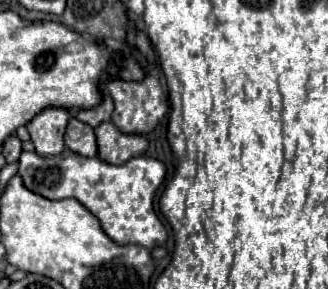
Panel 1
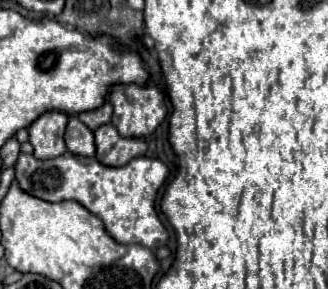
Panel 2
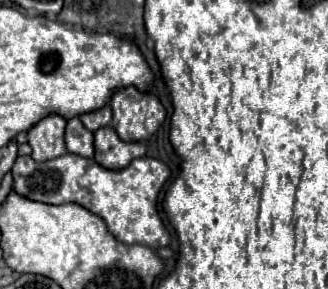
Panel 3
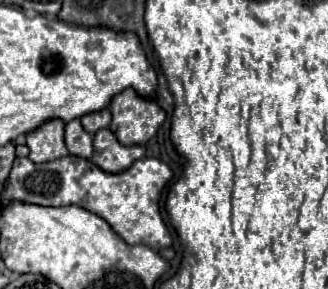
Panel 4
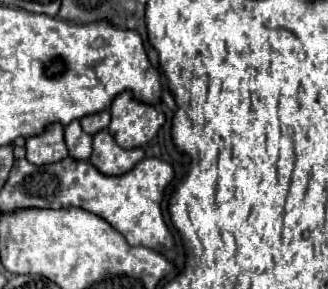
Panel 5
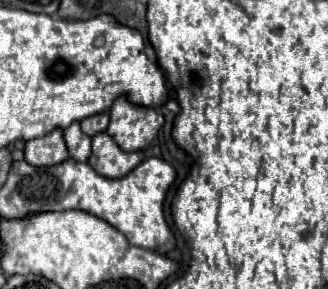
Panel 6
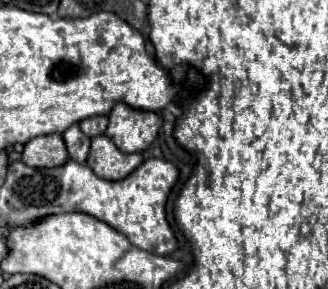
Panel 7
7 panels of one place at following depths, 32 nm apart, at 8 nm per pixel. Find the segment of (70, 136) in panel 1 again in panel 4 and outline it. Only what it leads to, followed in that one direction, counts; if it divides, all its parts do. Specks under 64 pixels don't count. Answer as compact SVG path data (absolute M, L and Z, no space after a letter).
M72 120L66 124L66 146L72 156L90 158L92 156L92 136L82 128L80 120Z

